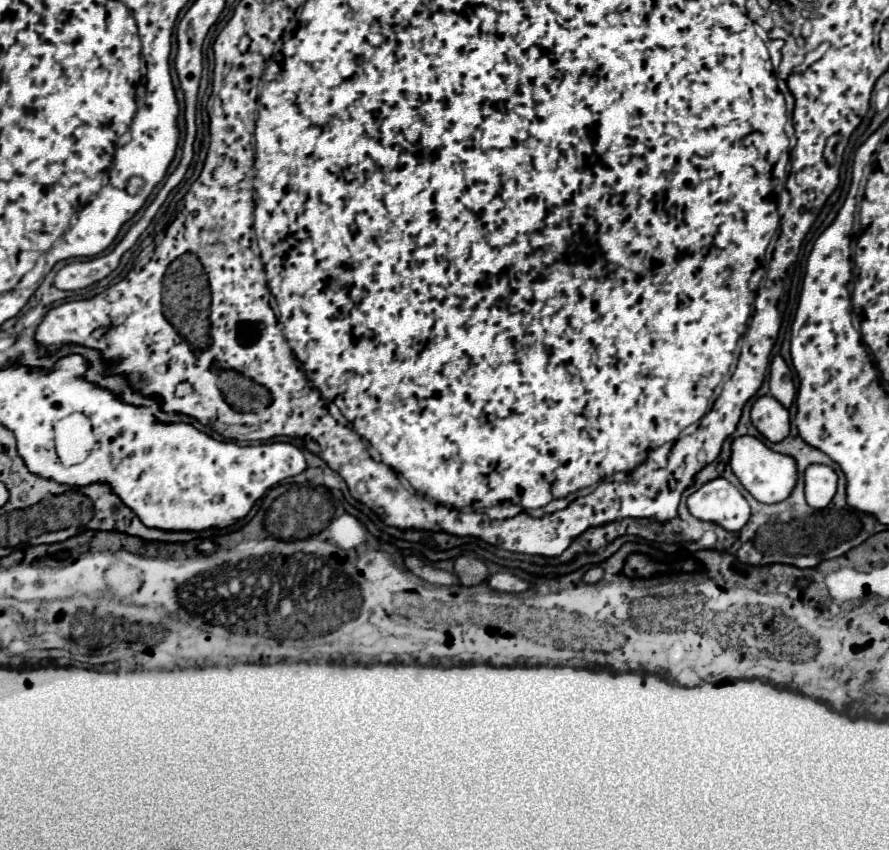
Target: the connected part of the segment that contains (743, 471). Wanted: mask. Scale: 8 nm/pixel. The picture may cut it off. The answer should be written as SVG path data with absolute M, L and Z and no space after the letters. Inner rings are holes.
M740 436L732 440L732 456L730 466L734 476L740 480L740 484L758 500L764 504L776 504L790 496L794 484L796 484L796 462L794 458L786 454L778 454L770 450L766 444L762 444L754 436Z

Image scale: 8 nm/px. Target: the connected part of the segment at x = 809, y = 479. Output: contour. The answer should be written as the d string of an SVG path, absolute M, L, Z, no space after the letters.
M810 464L804 472L804 494L808 506L820 510L826 508L836 494L838 476L830 466Z

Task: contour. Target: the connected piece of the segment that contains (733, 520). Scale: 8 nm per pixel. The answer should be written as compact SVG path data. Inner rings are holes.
M716 478L688 498L690 514L704 522L714 522L728 532L738 532L750 518L750 506L734 484Z

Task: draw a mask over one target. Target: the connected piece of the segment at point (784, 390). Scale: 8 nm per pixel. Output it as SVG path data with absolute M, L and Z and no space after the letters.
M780 354L774 356L770 364L770 392L786 408L794 402L794 396L796 396L794 376Z

